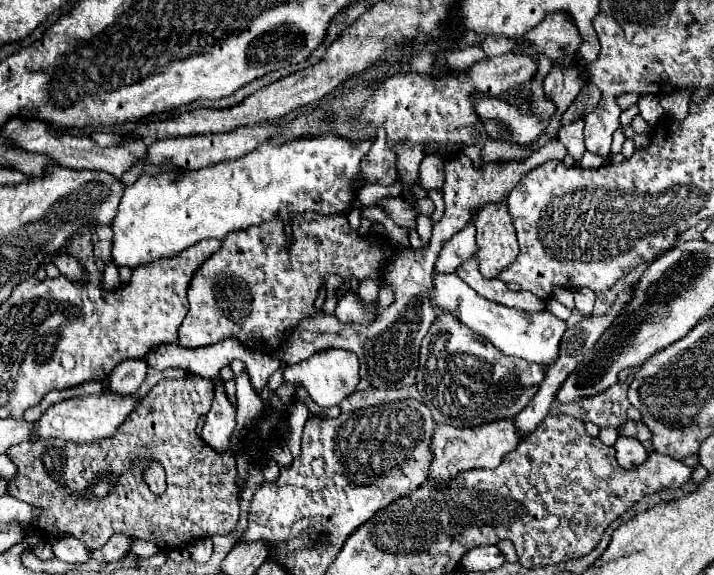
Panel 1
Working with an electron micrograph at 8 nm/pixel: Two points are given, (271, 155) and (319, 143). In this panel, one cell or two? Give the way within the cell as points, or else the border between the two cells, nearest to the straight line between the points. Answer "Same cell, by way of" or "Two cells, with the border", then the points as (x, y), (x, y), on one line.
Same cell, by way of (317, 144)

